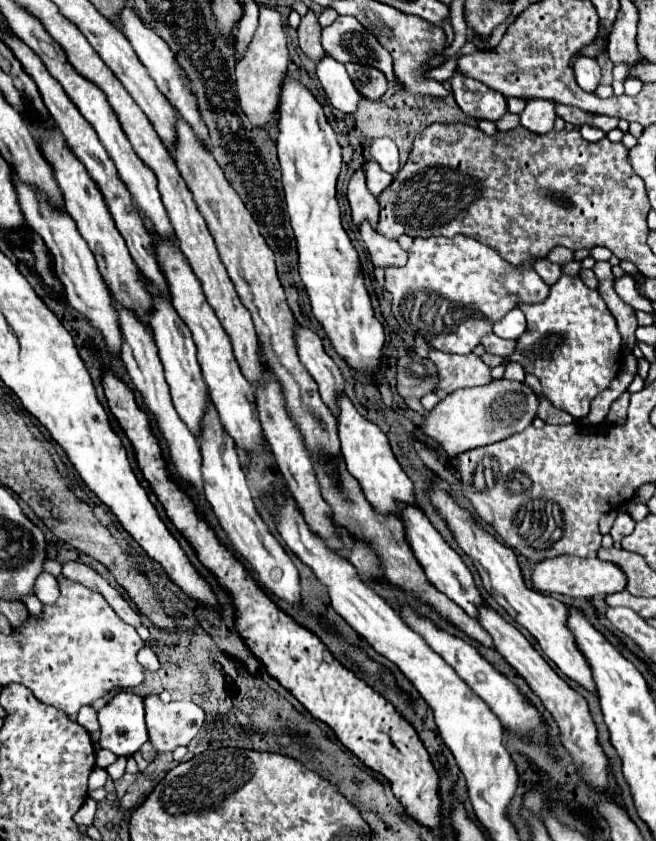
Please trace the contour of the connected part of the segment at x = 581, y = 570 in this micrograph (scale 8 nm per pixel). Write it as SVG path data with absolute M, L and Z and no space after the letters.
M559 555L559 557L537 563L531 573L531 583L533 583L535 591L541 591L541 593L559 593L559 595L577 597L577 599L581 599L581 597L591 599L595 593L609 595L609 593L623 591L625 575L621 573L621 569L617 565L601 561L597 557L579 559L579 557L571 557L571 555Z

